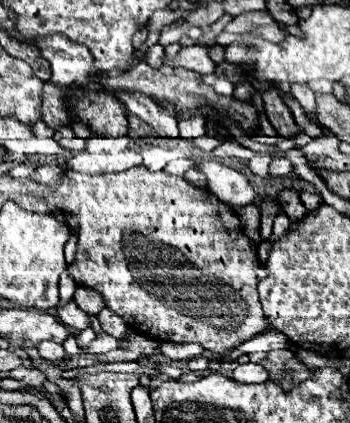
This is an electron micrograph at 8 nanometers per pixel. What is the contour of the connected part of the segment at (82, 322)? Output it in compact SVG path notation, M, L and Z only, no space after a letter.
M72 300L72 302L68 302L68 304L58 304L58 308L56 308L56 314L58 314L58 318L62 320L62 322L66 322L66 326L68 328L72 328L72 330L86 330L90 324L88 324L88 314L86 312L82 312L78 306L76 306L76 302Z

